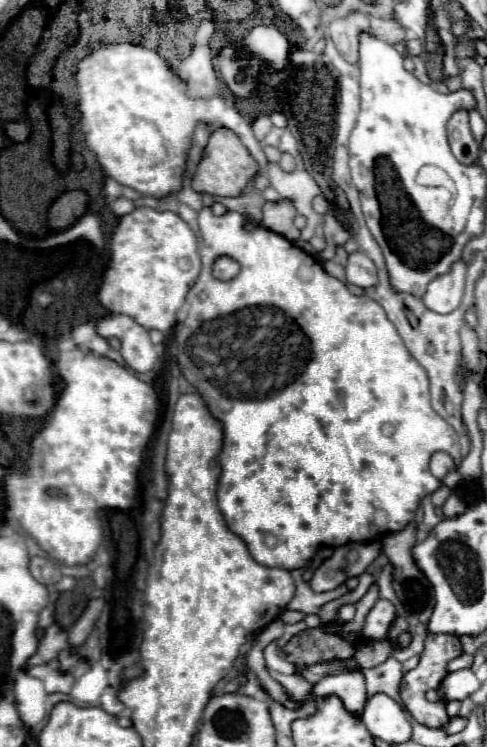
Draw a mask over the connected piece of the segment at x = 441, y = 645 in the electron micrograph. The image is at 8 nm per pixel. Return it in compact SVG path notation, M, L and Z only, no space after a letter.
M428 634L426 642L424 642L424 652L420 656L420 662L414 670L410 670L408 674L404 674L402 678L402 700L410 712L410 716L428 726L428 728L442 728L448 724L448 712L446 712L446 700L438 700L438 702L428 702L424 696L424 690L440 690L442 682L448 674L448 662L458 658L462 654L462 644L458 636L450 636L450 634Z

